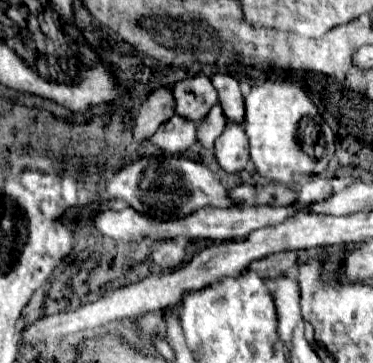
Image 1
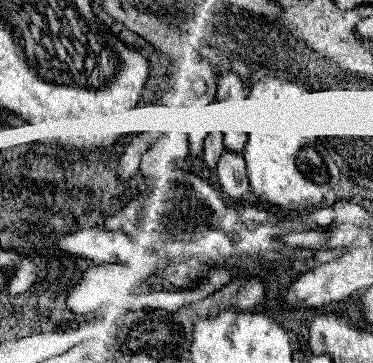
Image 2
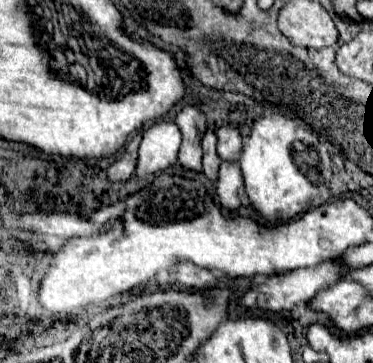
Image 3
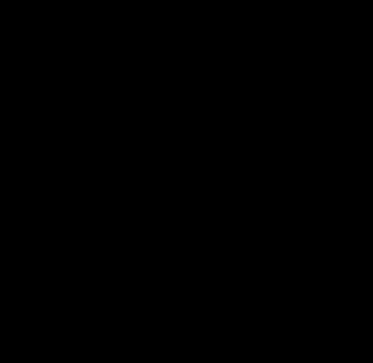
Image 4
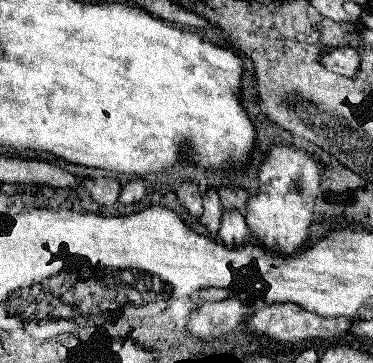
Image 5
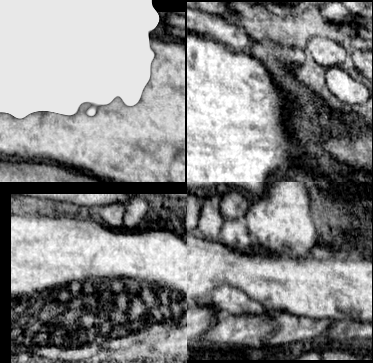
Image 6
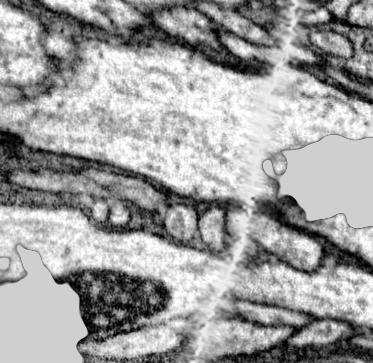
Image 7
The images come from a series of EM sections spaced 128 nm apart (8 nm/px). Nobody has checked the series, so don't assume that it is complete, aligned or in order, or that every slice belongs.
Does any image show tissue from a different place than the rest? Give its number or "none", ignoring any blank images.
none

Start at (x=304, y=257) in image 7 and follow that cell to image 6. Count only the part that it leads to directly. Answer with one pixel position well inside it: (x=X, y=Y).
(x=281, y=221)

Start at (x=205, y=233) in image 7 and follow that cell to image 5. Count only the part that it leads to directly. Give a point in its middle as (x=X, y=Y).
(x=212, y=209)

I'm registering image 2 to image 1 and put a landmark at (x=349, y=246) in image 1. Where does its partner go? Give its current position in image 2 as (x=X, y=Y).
(x=352, y=255)

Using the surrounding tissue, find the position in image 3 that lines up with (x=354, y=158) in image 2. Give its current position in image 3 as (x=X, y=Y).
(x=351, y=139)

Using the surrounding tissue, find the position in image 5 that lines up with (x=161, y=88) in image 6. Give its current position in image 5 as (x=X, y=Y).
(x=163, y=76)

